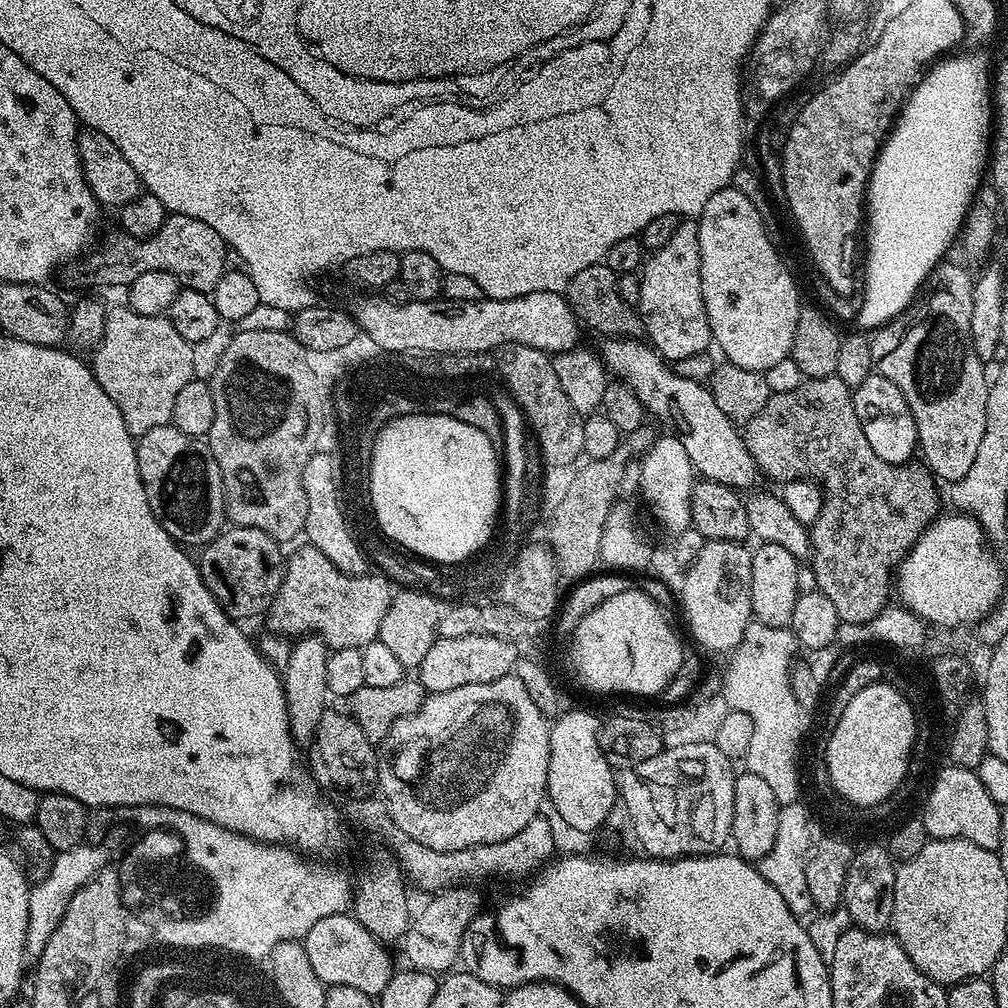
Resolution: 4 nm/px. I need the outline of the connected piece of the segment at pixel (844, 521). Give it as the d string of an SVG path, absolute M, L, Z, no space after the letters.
M827 376L817 380L805 379L804 383L798 386L798 390L786 390L786 394L769 395L766 406L762 406L762 410L758 414L754 414L754 418L750 418L748 424L743 425L742 435L746 450L752 456L757 469L763 475L765 472L770 479L776 480L775 482L815 480L820 485L824 501L820 506L820 513L810 526L810 561L812 560L812 576L816 579L816 584L814 584L815 591L821 592L826 598L830 598L834 604L834 610L837 611L838 620L844 624L862 624L874 618L890 604L890 593L894 588L896 567L903 562L904 555L914 546L914 542L923 534L924 529L936 519L941 511L940 496L936 493L938 484L932 473L928 471L927 467L921 466L919 463L916 465L916 462L907 464L882 462L882 458L878 458L878 454L874 454L874 450L870 450L870 442L866 442L866 434L862 430L862 422L858 422L858 414L854 414L852 393L837 376Z

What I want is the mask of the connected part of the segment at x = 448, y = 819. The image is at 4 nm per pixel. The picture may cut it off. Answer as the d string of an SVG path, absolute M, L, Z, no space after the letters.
M513 674L498 678L494 682L482 682L474 686L458 686L458 690L446 690L425 695L420 707L410 715L398 718L387 738L382 741L376 779L378 792L380 788L385 802L388 803L387 819L394 826L398 826L398 830L410 834L410 838L414 838L416 842L422 843L430 850L442 852L460 851L463 848L492 844L510 838L511 835L522 830L522 826L526 826L526 822L530 822L541 811L540 803L545 803L548 786L548 758L550 756L549 727L549 717L544 715L542 710L531 701L530 694L526 694L526 688Z

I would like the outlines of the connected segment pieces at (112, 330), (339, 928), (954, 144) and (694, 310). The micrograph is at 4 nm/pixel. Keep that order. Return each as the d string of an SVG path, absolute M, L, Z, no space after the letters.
M127 306L107 313L104 335L94 348L96 361L91 361L90 367L102 390L110 394L110 402L118 406L122 422L126 422L126 430L133 438L171 421L179 391L194 376L192 348L190 341L174 330L167 315L138 314Z
M341 914L322 918L322 922L314 922L310 930L302 937L306 950L306 958L310 958L310 966L314 966L314 974L325 986L354 986L354 990L362 990L362 994L373 998L379 997L380 991L390 982L394 971L392 956L387 947L381 944L366 930L356 917Z
M968 50L965 56L956 56L960 54L952 54L947 58L941 59L939 62L931 65L921 76L919 84L912 89L911 96L908 97L902 111L899 113L898 119L895 121L894 127L888 133L884 147L880 149L880 155L876 158L876 164L872 167L872 178L868 181L868 191L866 193L866 234L868 230L868 261L865 262L864 280L862 276L862 288L864 284L864 301L859 301L858 307L855 309L854 324L860 330L875 330L882 327L883 324L893 320L900 315L913 300L916 299L917 292L924 279L932 273L933 268L941 263L944 251L948 248L948 243L952 239L957 239L958 233L961 231L965 216L968 215L968 207L972 205L972 197L976 195L981 183L982 177L986 172L986 161L990 156L990 137L994 132L994 96L990 91L990 64L988 68L988 60L983 56L983 51Z
M681 219L670 242L651 253L639 273L640 293L635 297L634 304L644 323L643 335L647 343L668 362L690 358L690 354L708 352L713 343L700 290L700 251L696 226L695 219Z

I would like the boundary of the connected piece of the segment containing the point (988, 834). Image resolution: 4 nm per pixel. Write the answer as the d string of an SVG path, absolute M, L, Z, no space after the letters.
M946 771L938 784L931 784L930 803L927 812L927 826L934 840L965 840L974 842L986 850L996 852L1000 846L1001 805L986 794L982 782L978 782L975 771Z

